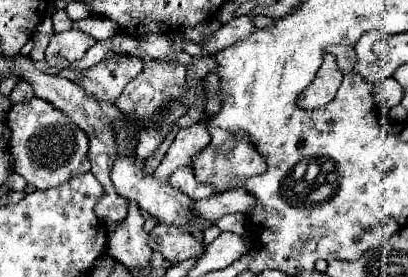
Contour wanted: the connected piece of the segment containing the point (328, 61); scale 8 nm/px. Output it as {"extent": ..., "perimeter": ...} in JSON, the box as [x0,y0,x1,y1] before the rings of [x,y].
{"extent":[297,54,343,110],"perimeter":[[[325,54],[315,80],[305,88],[303,94],[299,94],[297,106],[303,110],[315,110],[329,104],[335,98],[335,92],[341,80],[343,80],[343,74],[335,62],[335,56]]]}

